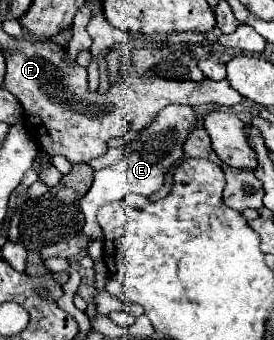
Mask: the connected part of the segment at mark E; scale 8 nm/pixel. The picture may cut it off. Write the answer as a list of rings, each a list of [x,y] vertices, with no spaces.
[[[171,105],[171,107],[163,109],[159,113],[157,121],[141,133],[141,139],[135,139],[133,143],[129,143],[125,147],[123,159],[119,163],[95,171],[95,181],[93,181],[91,189],[87,191],[87,195],[81,199],[81,211],[85,215],[83,231],[89,237],[97,237],[97,239],[103,237],[101,227],[97,225],[99,207],[113,203],[113,201],[121,201],[121,199],[125,199],[125,195],[133,195],[133,193],[149,197],[151,193],[161,189],[167,169],[183,157],[183,151],[181,151],[183,143],[185,143],[187,135],[195,129],[195,123],[197,123],[197,115],[191,107]]]

